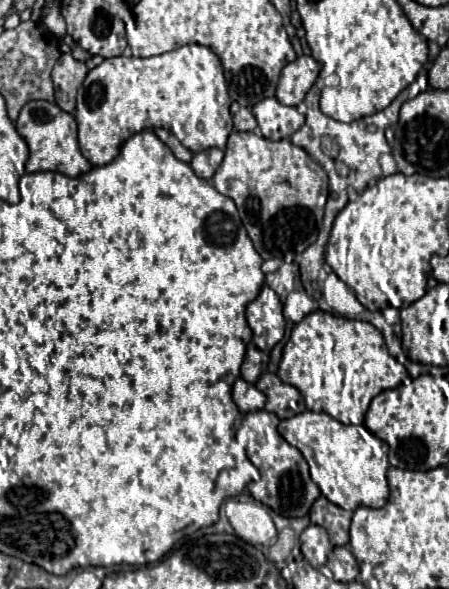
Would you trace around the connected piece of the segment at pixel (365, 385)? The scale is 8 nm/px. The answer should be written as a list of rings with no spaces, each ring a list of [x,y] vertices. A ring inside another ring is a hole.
[[[315,310],[295,324],[277,374],[301,392],[309,410],[327,412],[341,424],[363,424],[371,400],[383,390],[397,388],[407,370],[389,356],[383,334],[373,324]]]

